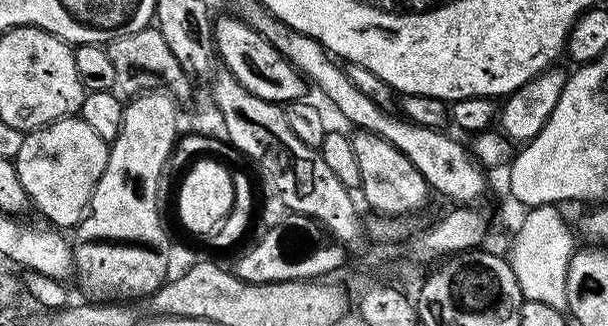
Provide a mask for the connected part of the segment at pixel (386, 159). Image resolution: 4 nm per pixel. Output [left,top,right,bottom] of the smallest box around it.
[351,131,431,218]

